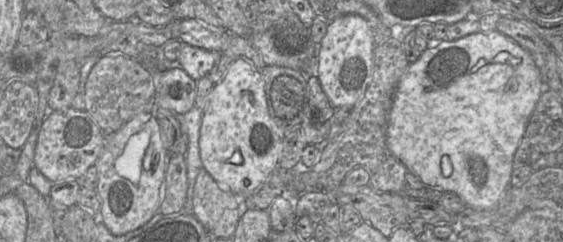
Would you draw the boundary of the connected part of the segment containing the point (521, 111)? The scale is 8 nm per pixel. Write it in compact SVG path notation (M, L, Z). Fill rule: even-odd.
M496 30L438 42L410 63L397 85L387 126L387 149L430 187L456 193L466 206L492 209L510 187L514 154L544 90L545 81L529 52Z

